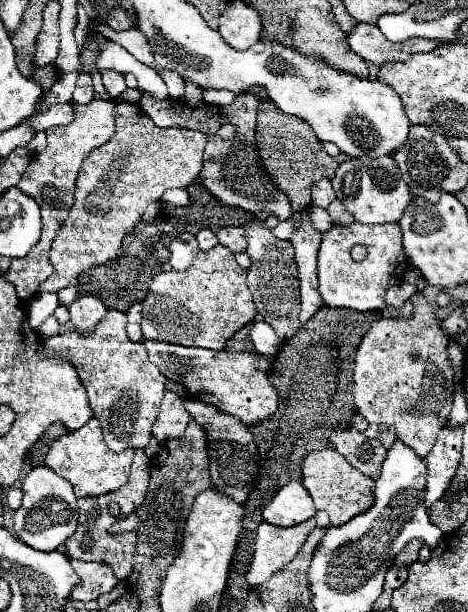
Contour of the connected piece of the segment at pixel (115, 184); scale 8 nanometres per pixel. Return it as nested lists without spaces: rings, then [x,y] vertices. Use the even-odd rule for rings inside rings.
[[[118,101],[114,135],[104,145],[92,149],[82,163],[74,205],[52,243],[50,261],[54,273],[40,287],[40,293],[58,293],[72,285],[80,273],[114,259],[122,239],[140,221],[148,203],[158,201],[166,189],[184,189],[196,179],[196,171],[202,169],[204,147],[204,133],[182,127],[156,127],[140,105]]]

